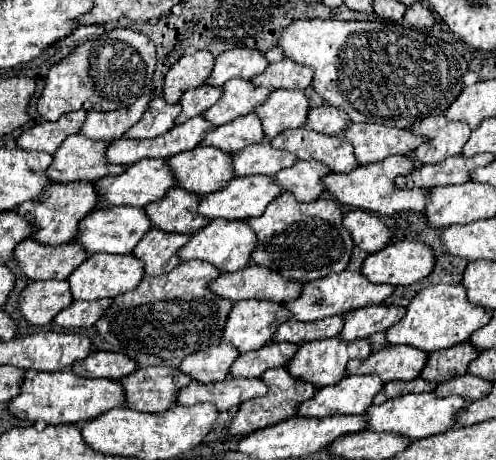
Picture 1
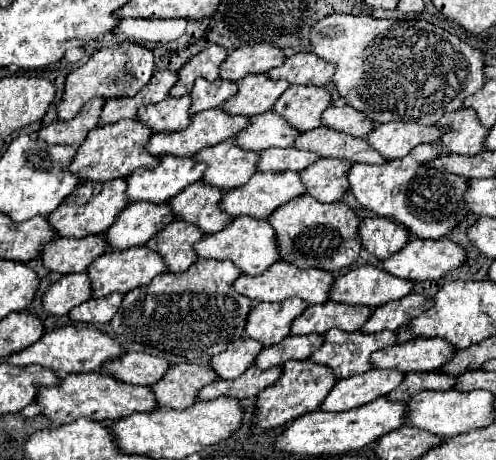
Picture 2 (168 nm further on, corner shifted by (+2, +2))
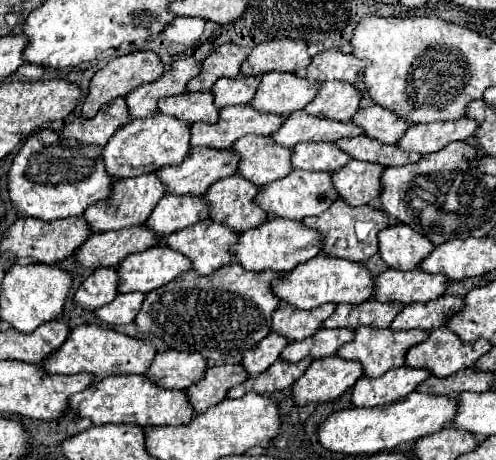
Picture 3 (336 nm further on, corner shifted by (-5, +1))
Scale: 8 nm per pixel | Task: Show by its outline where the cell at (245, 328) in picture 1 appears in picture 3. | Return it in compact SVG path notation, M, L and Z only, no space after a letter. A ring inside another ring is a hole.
M282 303L272 313L272 331L284 335L288 341L302 341L314 335L320 329L320 323L328 319L328 315L332 315L334 309L336 309L334 303L324 303L308 311Z

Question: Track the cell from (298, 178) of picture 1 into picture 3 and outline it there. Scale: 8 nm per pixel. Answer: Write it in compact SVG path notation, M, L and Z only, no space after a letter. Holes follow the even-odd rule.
M350 159L342 169L332 171L332 183L348 205L366 205L380 193L380 171L384 167L370 161Z

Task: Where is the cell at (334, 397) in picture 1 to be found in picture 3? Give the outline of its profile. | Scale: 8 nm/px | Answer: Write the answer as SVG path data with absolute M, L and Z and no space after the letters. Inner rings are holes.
M396 367L378 379L360 377L352 387L352 407L374 407L400 401L404 395L412 393L426 377L428 369Z

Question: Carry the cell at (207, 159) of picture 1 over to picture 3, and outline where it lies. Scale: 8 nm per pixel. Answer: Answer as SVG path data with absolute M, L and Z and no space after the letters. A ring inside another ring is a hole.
M248 135L238 139L230 149L240 159L238 175L256 187L264 187L266 183L272 183L292 171L288 163L290 149L268 141L268 137Z

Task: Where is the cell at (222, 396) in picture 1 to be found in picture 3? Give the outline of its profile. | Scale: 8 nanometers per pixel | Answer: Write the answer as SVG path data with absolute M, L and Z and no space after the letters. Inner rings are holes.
M278 359L274 365L270 365L258 377L250 377L244 383L232 387L228 391L228 397L244 397L250 391L256 391L256 393L282 391L282 389L290 387L292 383L296 383L304 375L304 371L308 369L310 363L312 363L312 359L304 359L300 363L284 363L282 359Z

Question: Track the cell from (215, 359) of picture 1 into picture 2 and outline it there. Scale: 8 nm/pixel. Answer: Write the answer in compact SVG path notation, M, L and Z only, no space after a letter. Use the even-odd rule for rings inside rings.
M249 336L239 338L233 344L229 344L229 348L225 352L217 354L217 358L211 360L211 368L223 380L239 378L247 368L251 368L255 364L255 358L259 356L261 350L263 350L263 346L257 340L253 340Z

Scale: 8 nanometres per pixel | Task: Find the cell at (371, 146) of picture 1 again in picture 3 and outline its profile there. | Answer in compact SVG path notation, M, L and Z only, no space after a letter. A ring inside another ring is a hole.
M456 119L456 121L436 121L426 125L410 125L406 133L398 139L396 147L402 151L416 151L420 155L428 155L440 151L440 147L452 141L468 139L478 127L472 119Z

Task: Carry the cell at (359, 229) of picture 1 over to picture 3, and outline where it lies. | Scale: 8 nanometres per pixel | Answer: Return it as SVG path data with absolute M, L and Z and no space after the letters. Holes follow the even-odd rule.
M398 223L378 233L378 247L388 267L412 271L432 251L434 245L424 235L412 231L408 225Z

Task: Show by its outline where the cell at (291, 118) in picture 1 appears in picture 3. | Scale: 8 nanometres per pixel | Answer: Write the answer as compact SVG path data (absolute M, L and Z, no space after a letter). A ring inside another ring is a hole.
M322 83L316 97L304 107L308 115L348 123L360 105L360 91L350 83Z

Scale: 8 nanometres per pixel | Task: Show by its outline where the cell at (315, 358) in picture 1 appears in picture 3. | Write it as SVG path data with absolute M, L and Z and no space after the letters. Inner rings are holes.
M358 327L354 331L354 339L338 349L338 357L348 361L360 361L362 371L366 377L382 377L386 371L404 365L404 355L410 347L424 341L428 337L428 331L392 331L392 329L370 329L370 327Z

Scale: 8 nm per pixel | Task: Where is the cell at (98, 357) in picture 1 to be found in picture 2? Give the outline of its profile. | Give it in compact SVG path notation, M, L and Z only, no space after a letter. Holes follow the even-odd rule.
M127 352L123 358L107 362L101 368L101 372L113 378L119 378L121 382L127 382L127 384L151 386L165 376L167 368L169 368L169 362L159 356L151 356L145 352Z

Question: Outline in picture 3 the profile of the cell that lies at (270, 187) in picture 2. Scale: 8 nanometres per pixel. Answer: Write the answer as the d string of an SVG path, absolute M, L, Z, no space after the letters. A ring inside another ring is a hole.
M292 171L290 175L272 181L264 185L258 195L254 197L254 203L266 213L266 215L276 215L284 219L294 219L302 221L304 217L310 215L320 215L324 213L330 203L336 199L336 191L330 181L330 173L312 173L312 171Z

